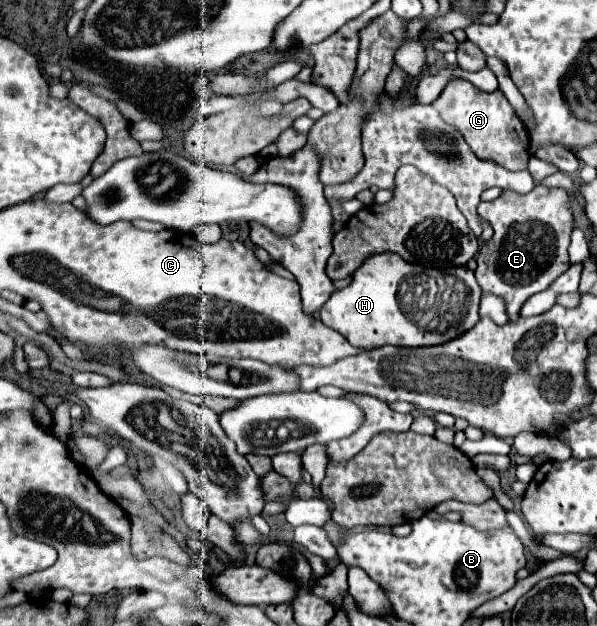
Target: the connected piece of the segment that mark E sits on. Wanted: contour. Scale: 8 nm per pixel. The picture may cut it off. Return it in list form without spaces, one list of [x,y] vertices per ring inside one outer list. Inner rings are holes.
[[[536,186],[524,196],[504,190],[498,200],[482,202],[478,214],[492,224],[494,234],[478,252],[476,280],[484,292],[502,296],[510,320],[516,320],[522,304],[532,294],[546,290],[564,270],[570,268],[568,246],[574,230],[572,198],[562,188],[546,186]]]

